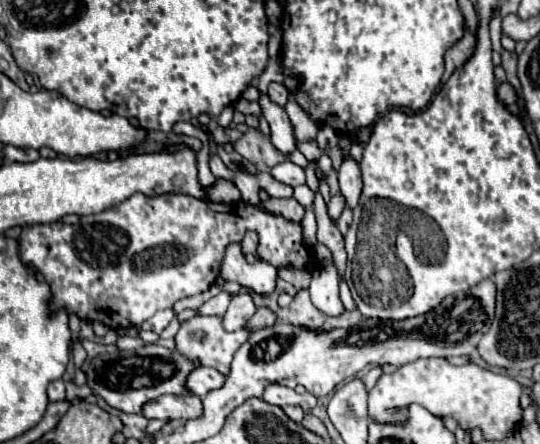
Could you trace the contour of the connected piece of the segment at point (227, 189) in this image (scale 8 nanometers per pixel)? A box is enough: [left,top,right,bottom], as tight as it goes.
[208,180,240,204]

